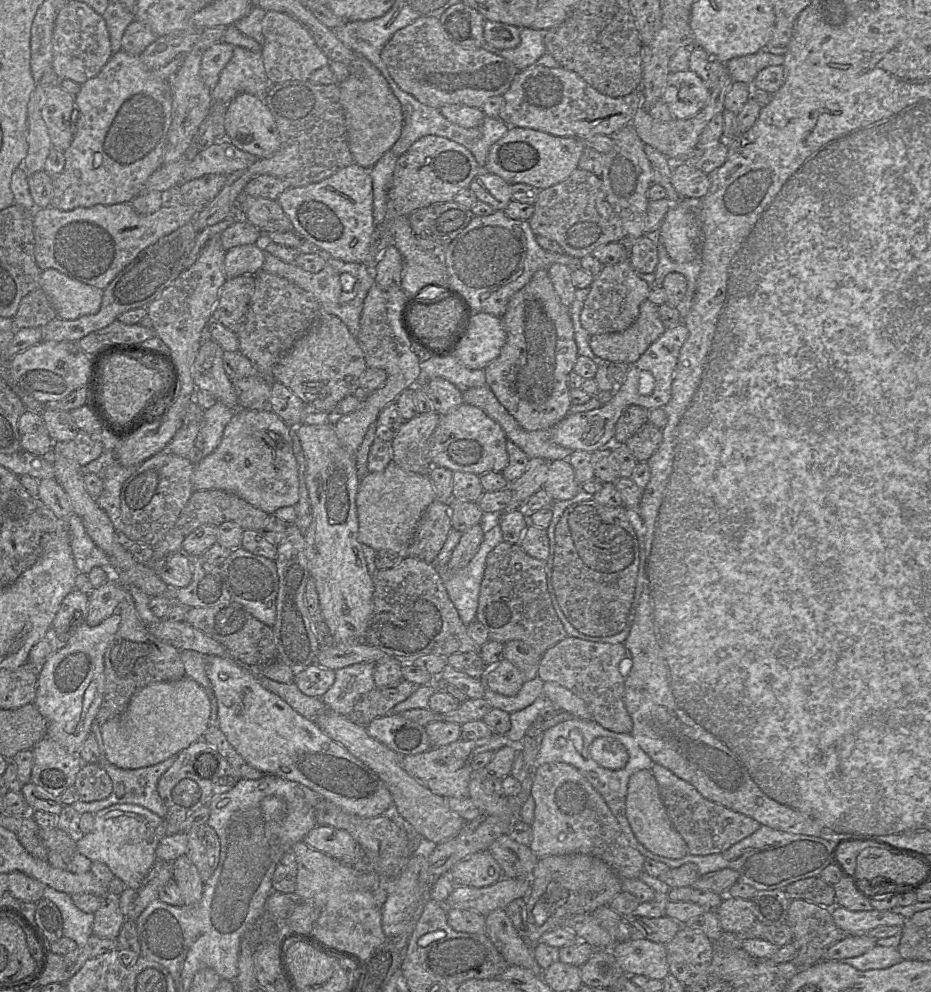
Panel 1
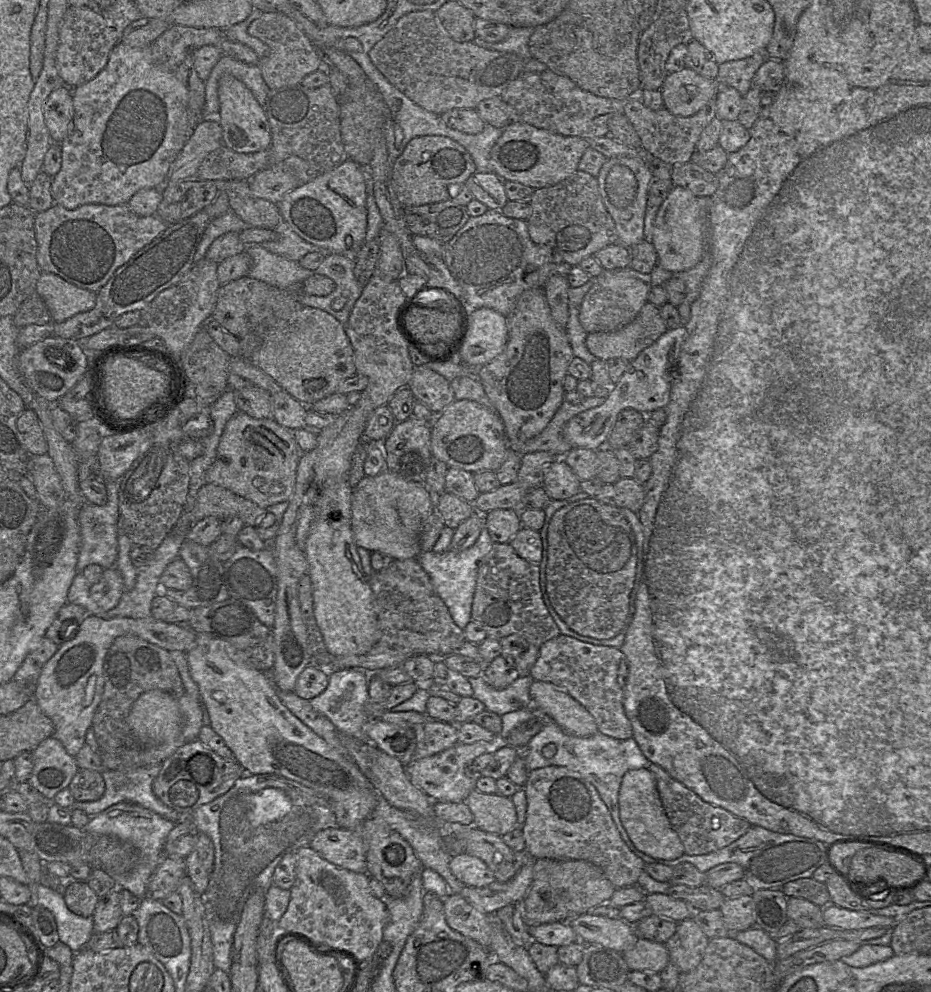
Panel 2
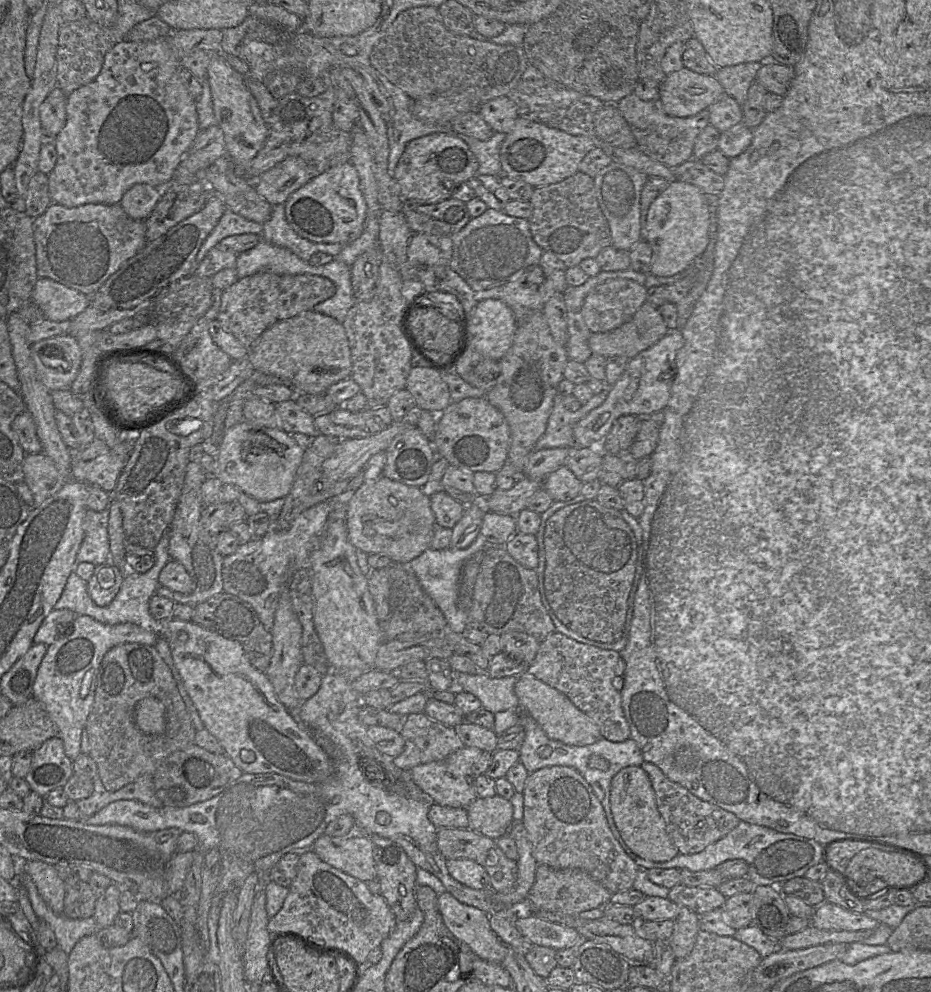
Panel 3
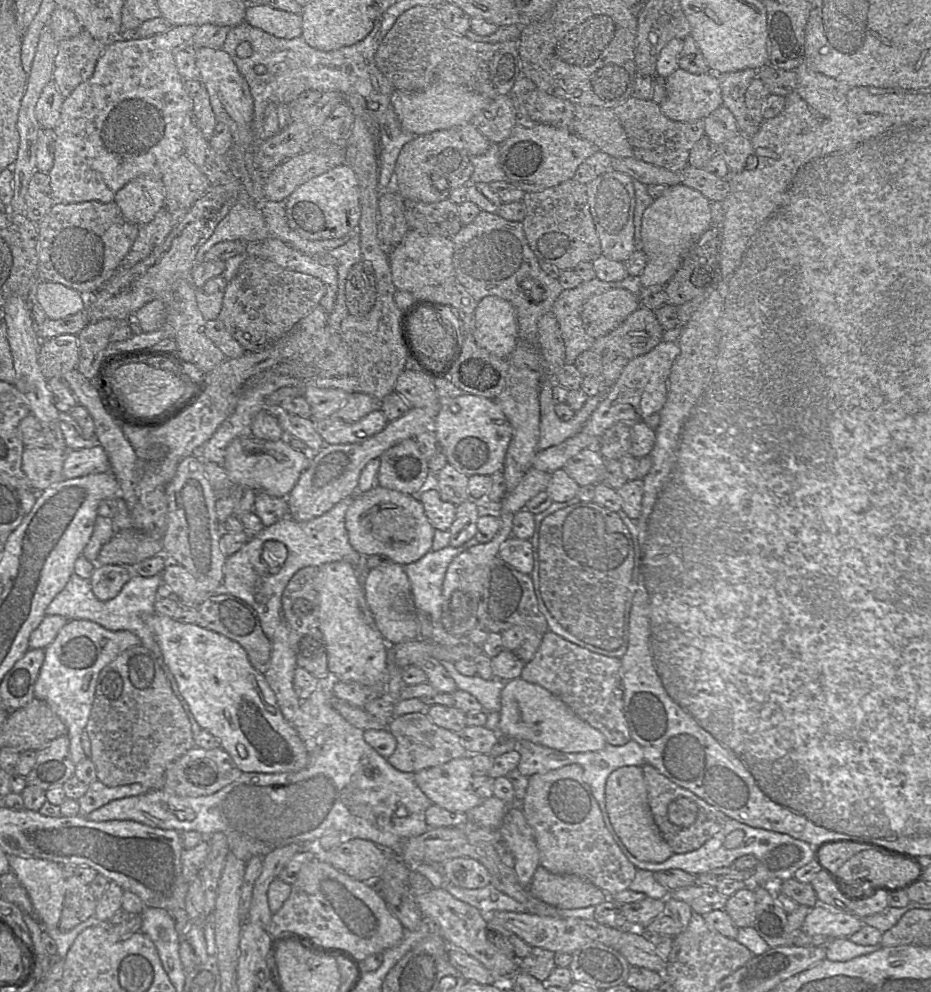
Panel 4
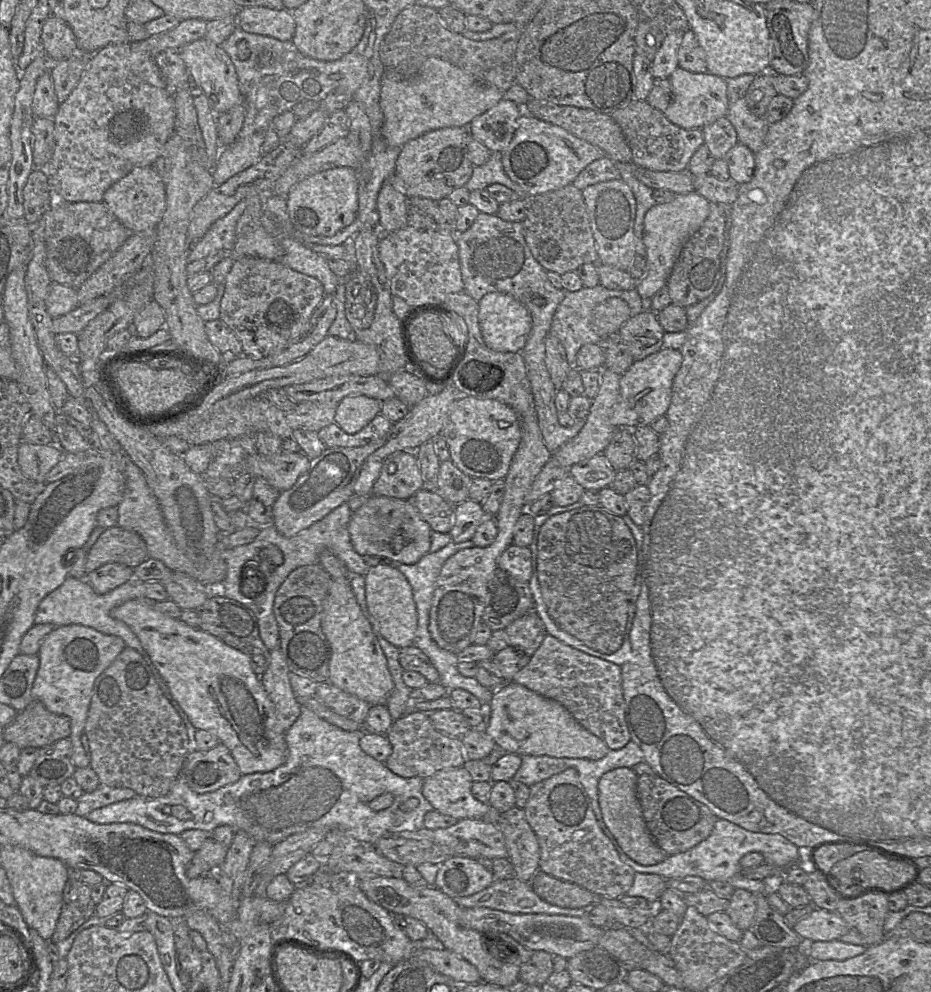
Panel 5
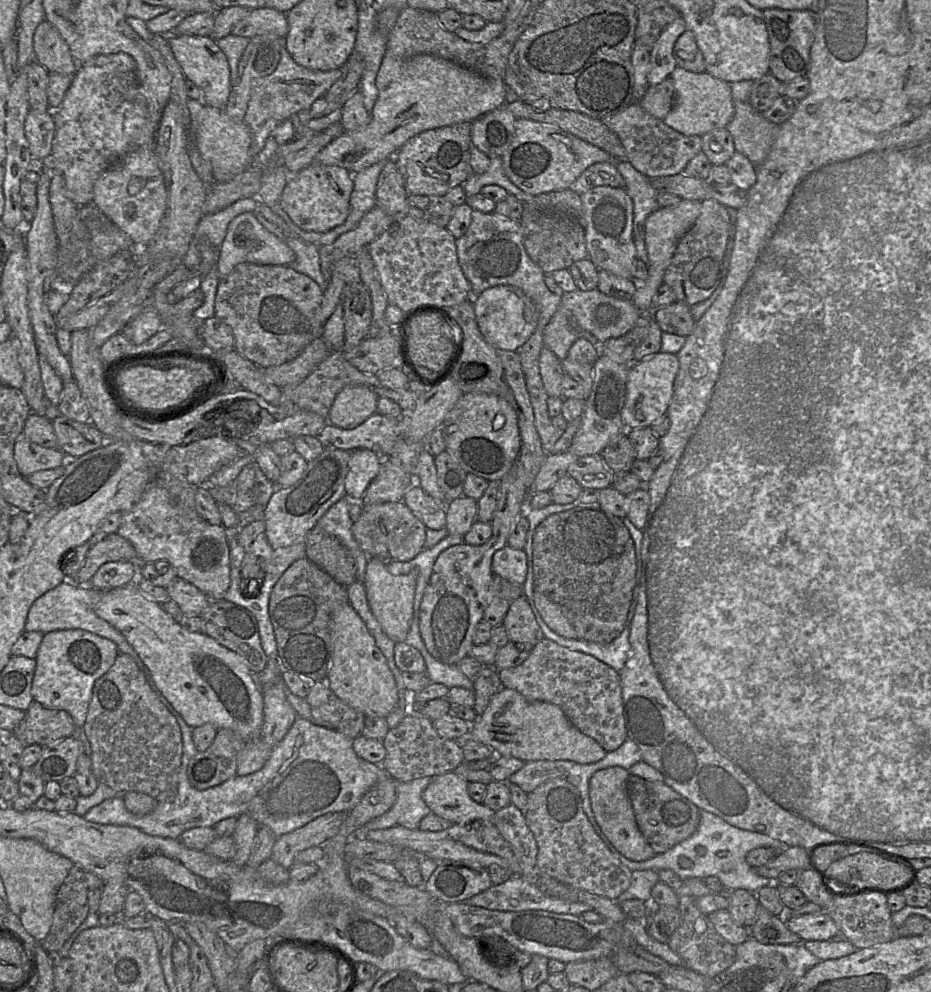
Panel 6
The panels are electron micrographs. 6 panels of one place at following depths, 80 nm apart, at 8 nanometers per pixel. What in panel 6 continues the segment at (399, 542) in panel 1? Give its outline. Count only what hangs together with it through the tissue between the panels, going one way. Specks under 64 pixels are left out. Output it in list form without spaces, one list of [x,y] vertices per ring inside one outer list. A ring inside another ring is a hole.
[[[403,501],[363,507],[360,517],[352,526],[355,540],[369,557],[386,556],[401,562],[412,560],[424,549],[426,530]]]

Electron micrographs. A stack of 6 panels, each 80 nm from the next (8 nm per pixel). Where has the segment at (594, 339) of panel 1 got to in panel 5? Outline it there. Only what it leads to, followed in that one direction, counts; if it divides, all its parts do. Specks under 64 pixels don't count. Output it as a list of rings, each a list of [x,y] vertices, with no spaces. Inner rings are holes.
[[[643,310],[630,317],[615,336],[607,339],[615,338],[625,345],[635,361],[662,349],[664,333],[656,312]]]

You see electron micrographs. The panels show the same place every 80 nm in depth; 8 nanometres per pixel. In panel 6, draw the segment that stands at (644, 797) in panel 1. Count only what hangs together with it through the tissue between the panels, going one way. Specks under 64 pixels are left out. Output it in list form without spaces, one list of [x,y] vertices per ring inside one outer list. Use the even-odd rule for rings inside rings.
[[[612,766],[599,770],[590,779],[589,794],[595,820],[602,832],[624,857],[631,861],[641,862],[653,858],[656,853],[637,825],[627,790],[630,775],[629,771],[622,767]]]

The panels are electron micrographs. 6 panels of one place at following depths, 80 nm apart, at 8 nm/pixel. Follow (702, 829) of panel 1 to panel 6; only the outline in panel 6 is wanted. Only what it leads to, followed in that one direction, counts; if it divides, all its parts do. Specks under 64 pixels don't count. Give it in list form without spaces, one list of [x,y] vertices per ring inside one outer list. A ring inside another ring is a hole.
[[[630,775],[627,790],[637,825],[656,854],[666,852],[697,830],[700,809],[663,781],[649,781]]]

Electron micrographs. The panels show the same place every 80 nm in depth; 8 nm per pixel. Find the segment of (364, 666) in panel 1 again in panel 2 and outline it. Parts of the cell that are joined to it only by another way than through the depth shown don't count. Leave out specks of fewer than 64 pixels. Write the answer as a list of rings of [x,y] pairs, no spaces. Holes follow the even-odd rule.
[[[344,668],[344,669],[333,669],[331,671],[329,671],[329,681],[328,681],[328,685],[326,687],[326,689],[321,693],[319,694],[318,696],[310,699],[310,703],[311,703],[311,706],[312,708],[322,714],[323,716],[325,716],[326,718],[328,718],[332,723],[333,725],[335,726],[337,732],[339,734],[345,734],[345,735],[349,735],[349,736],[352,736],[358,740],[361,740],[361,741],[369,741],[368,737],[367,737],[367,711],[366,711],[366,702],[368,701],[368,682],[369,682],[369,678],[370,678],[370,675],[371,674],[374,674],[374,673],[368,673],[364,670],[361,670],[361,669],[347,669],[347,668]]]

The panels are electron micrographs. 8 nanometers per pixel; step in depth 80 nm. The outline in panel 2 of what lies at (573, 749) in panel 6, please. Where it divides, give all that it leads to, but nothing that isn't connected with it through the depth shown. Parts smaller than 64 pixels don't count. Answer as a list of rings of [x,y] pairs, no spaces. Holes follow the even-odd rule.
[[[534,680],[530,695],[532,706],[551,718],[565,733],[583,738],[599,731],[595,718],[566,689]]]

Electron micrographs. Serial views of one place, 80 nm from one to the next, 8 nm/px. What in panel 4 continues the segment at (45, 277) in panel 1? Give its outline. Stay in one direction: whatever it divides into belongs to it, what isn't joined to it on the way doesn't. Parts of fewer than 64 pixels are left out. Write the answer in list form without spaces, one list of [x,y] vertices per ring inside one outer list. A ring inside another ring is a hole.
[[[39,281],[36,285],[36,300],[47,318],[59,320],[86,309],[88,298],[75,289],[60,283]]]

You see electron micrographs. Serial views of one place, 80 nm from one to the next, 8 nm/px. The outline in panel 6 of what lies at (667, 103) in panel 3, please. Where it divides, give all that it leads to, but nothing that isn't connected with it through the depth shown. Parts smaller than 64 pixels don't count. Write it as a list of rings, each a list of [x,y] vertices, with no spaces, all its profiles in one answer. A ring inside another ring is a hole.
[[[677,66],[670,75],[675,90],[674,106],[663,122],[686,136],[702,136],[705,133],[726,128],[734,116],[730,84],[707,72],[694,73]]]

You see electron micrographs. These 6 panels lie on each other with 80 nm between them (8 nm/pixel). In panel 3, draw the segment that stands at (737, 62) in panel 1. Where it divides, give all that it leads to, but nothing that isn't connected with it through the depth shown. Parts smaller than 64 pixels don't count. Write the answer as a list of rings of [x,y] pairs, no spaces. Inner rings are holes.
[[[760,62],[741,63],[719,68],[715,77],[724,90],[742,107],[746,101],[749,87],[755,81]]]

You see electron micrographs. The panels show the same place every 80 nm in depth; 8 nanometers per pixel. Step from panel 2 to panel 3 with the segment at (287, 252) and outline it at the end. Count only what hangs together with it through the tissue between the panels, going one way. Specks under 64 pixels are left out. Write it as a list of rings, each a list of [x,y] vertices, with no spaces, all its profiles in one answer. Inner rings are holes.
[[[285,203],[272,205],[271,215],[263,224],[261,237],[271,244],[290,250],[307,262],[317,252],[336,257],[345,247],[340,243],[316,243],[299,236],[286,220]]]

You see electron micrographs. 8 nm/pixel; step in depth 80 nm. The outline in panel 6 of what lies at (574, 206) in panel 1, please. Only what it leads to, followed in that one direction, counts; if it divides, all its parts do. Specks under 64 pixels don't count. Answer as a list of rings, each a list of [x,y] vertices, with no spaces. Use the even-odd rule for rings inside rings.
[[[523,203],[520,223],[523,229],[523,244],[532,259],[545,274],[568,269],[574,262],[587,259],[585,230],[581,222],[567,212],[552,209],[536,209],[534,204]]]

